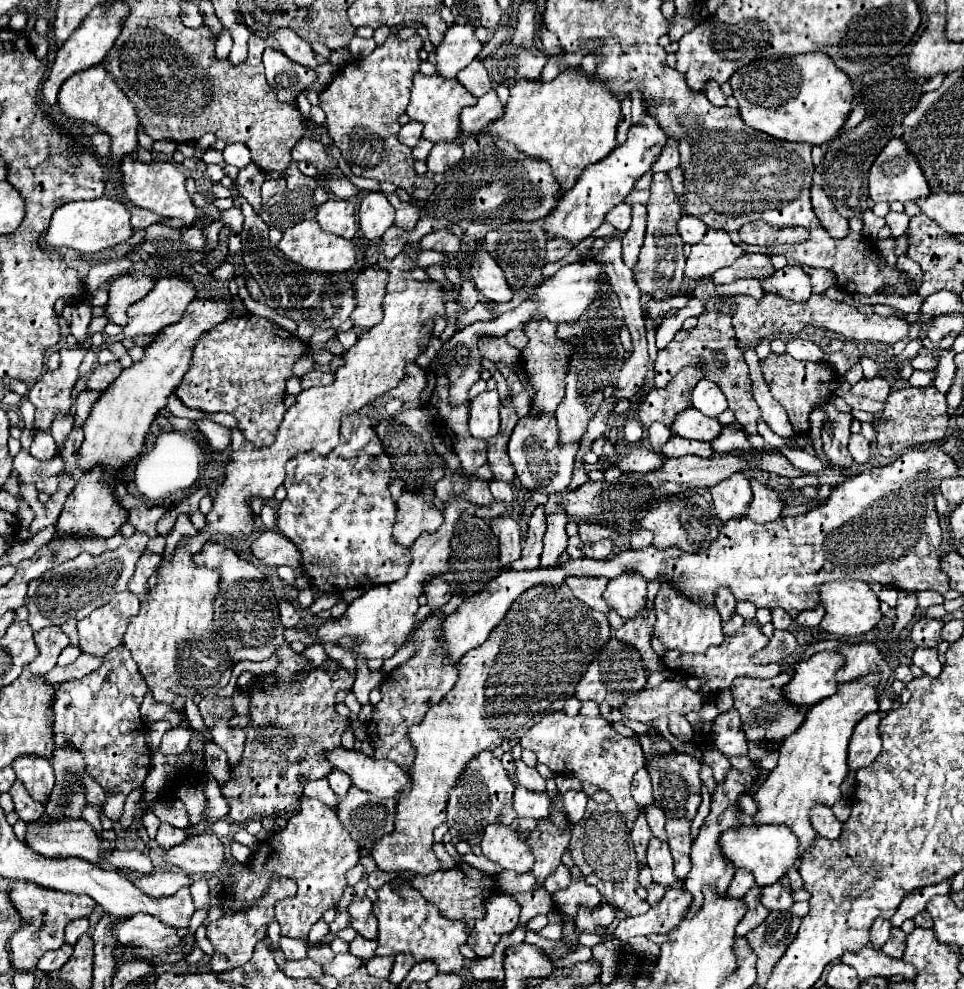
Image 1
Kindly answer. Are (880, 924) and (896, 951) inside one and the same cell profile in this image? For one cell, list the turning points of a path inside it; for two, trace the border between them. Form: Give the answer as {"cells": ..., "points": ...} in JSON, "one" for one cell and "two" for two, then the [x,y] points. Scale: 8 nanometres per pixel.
{"cells":"two","points":[[881,950],[881,947],[883,947],[883,945],[885,945],[885,943],[889,940],[892,927]]}

